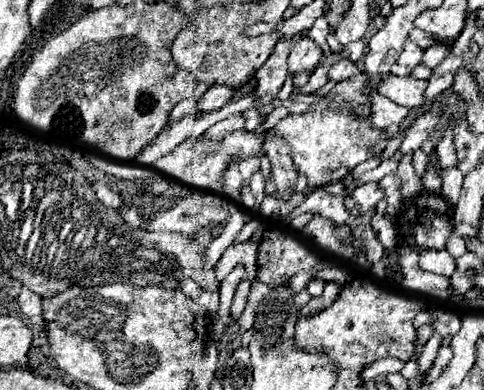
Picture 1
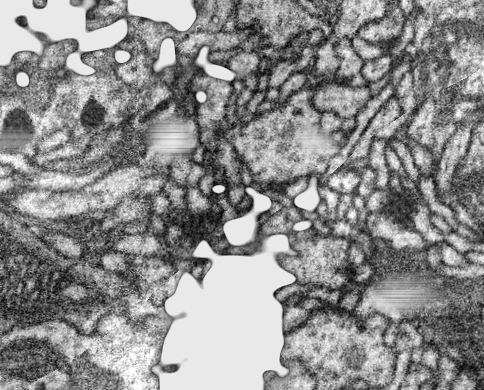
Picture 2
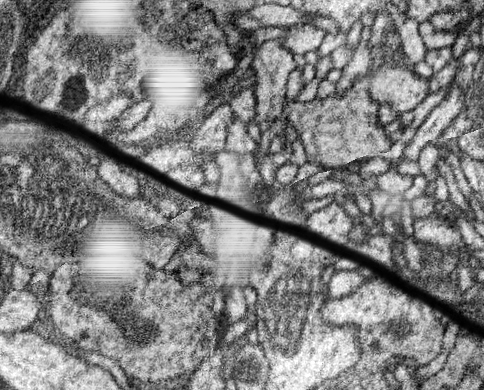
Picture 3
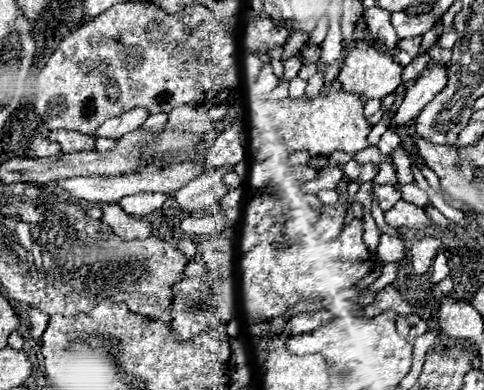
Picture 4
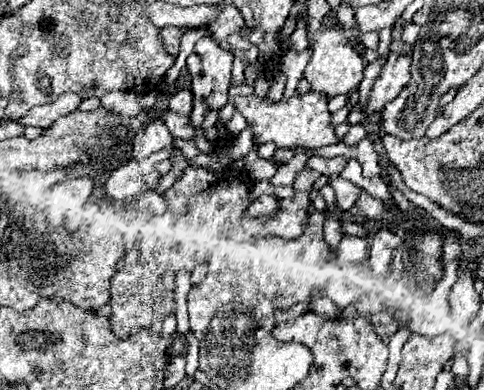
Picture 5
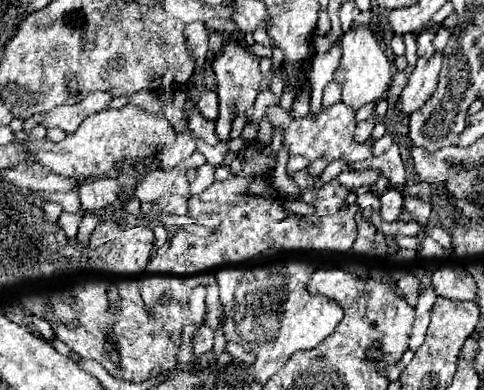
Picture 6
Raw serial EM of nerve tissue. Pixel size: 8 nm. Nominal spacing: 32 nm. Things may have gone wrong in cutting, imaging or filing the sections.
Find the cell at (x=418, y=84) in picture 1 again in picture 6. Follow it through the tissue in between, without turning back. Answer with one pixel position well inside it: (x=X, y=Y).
(x=365, y=70)

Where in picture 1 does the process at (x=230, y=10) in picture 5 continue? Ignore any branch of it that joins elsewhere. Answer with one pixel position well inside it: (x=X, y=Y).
(x=304, y=57)

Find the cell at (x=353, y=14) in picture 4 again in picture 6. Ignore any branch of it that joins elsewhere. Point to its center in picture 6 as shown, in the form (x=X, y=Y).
(x=349, y=13)

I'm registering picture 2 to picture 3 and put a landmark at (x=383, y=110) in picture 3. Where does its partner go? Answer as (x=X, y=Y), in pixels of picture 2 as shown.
(x=326, y=121)

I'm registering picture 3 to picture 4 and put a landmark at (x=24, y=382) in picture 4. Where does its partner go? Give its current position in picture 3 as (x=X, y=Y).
(x=27, y=326)

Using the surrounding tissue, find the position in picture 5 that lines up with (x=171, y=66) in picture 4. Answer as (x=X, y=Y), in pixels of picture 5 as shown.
(x=99, y=52)

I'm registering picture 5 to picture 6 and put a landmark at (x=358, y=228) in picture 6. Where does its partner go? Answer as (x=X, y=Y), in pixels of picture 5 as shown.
(x=311, y=216)

